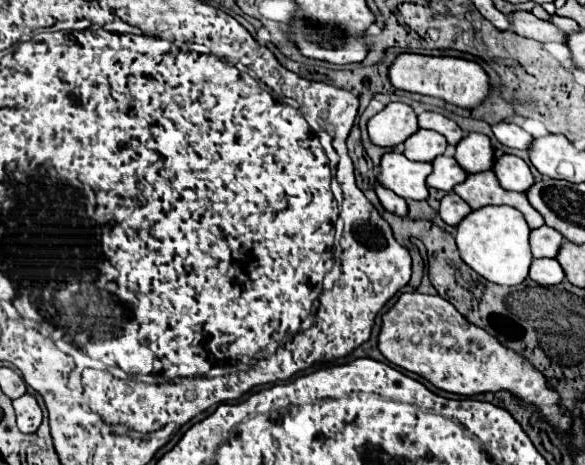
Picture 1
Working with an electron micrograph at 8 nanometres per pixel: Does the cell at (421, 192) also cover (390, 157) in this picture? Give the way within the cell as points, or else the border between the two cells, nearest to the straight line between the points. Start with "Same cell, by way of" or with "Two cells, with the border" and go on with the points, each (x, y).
Same cell, by way of (412, 193), (406, 181)

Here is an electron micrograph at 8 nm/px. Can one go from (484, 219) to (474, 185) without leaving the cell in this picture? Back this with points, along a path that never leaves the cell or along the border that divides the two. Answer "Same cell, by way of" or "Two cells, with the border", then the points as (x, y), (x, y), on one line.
Two cells, with the border (472, 210), (479, 211), (481, 208), (490, 207), (490, 205), (512, 206), (523, 214), (531, 229)

